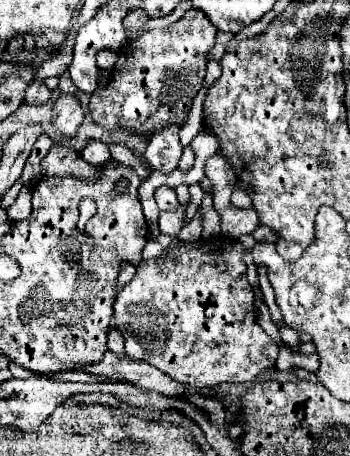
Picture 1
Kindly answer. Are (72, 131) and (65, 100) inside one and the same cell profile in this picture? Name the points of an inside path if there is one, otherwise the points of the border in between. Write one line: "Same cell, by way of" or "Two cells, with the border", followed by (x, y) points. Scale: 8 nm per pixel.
Same cell, by way of (64, 117)

